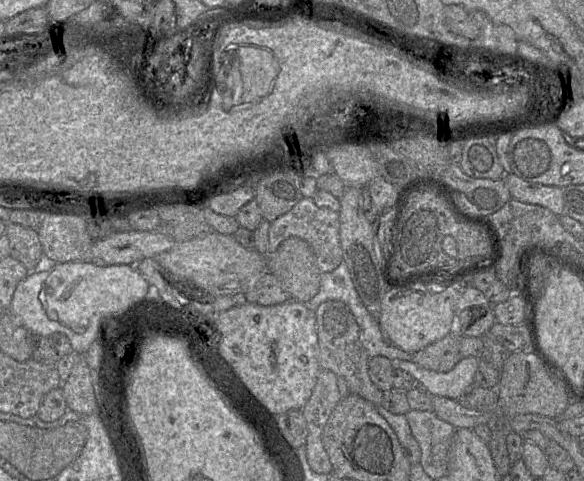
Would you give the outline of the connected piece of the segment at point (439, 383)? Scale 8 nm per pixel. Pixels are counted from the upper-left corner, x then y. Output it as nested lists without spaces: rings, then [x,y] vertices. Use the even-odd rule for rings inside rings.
[[[464,357],[449,371],[438,372],[425,369],[413,361],[400,359],[391,360],[393,368],[408,372],[430,395],[458,399],[465,391],[474,385],[474,376],[479,364],[476,357]]]

